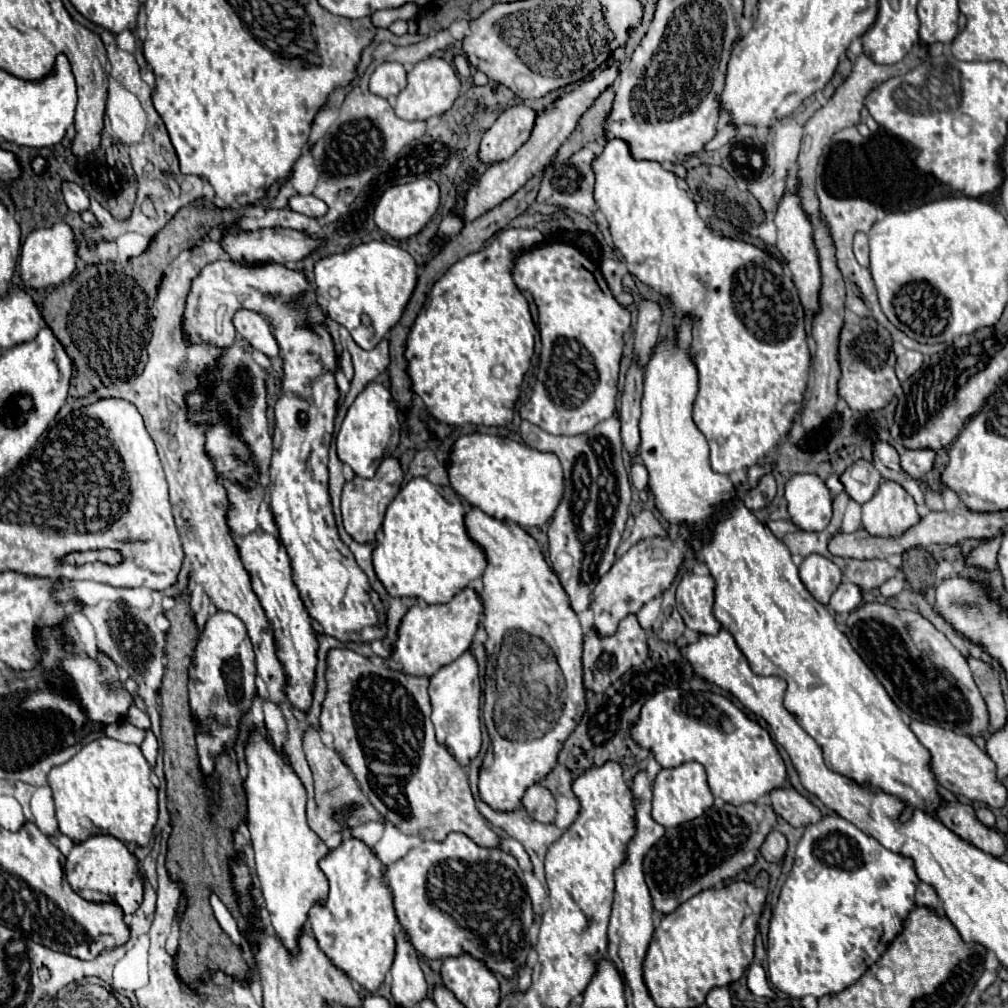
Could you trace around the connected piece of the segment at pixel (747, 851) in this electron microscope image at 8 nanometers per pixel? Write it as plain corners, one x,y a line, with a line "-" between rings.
719,801
701,817
667,829
643,861
645,883
651,893
653,909
661,915
673,913
693,895
721,887
727,879
733,879
739,871
751,867
767,831
771,831
775,823
777,815
767,803
743,803
735,807

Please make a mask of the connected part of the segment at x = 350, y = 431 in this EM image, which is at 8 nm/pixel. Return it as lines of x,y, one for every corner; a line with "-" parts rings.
369,383
353,401
347,411
347,417
337,435
337,457
341,463
347,463
355,475
373,477
387,447
399,441
399,419
397,407
389,395
389,391
379,383

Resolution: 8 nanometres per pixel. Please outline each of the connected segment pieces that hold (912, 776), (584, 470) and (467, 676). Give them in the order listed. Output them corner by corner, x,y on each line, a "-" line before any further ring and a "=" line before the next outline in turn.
683,315
675,321
673,333
663,341
657,341
653,353
645,365
643,399
641,399
641,445
639,457
649,473
649,491
653,493
655,507
671,527
689,527
691,535
687,545
695,551
697,559
707,565
715,579
715,619
735,637
739,649
749,659
751,669
757,675
779,675
787,681
785,707
797,719
797,723
823,747
827,765
841,775
855,779
857,783
871,783
891,795
903,799
909,807
903,819
909,819
913,809
935,813
941,803
935,775
931,773
929,751
919,743
907,723
901,719
901,711
887,695
885,687
875,679
871,669
853,651
849,639
835,627
835,619
827,607
813,599
799,579
797,567
791,561
791,553
783,541
779,541
771,529
757,521
757,517
745,507
737,495
735,483
729,475
719,475
709,465
709,447
701,431
691,419
691,407
697,397
697,367
691,357
691,315
=
613,415
589,433
575,437
551,435
533,423
523,421
521,437
531,449
557,455
563,465
565,493
549,525
549,555
553,571
571,599
573,611
581,613
589,607
591,591
595,589
599,577
611,569
615,549
621,541
621,533
629,517
631,485
621,457
619,415
=
467,649
457,661
441,667
429,683
429,695
433,703
433,725
437,731
437,741
445,745
463,767
479,753
481,749
481,721
479,721
479,705
481,705
481,683
479,683
479,665
471,649

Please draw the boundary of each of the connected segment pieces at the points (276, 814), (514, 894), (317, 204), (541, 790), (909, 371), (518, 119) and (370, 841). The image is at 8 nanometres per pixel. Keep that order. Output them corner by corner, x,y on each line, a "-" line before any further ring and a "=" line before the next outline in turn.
253,731
249,745
245,749
249,775
245,779
247,791
247,827
251,831
251,841
255,849
257,875
261,881
261,893
265,899
265,909
269,911
271,927
283,947
297,955
299,937
303,933
309,909
315,905
325,905
327,901
327,877
319,869
319,861
331,851
305,819
305,789
299,777
293,773
289,761
267,743
265,733
=
451,833
443,843
425,839
421,845
413,847
403,859
395,861
393,865
387,865
383,875
389,881
393,893
397,919
417,955
435,961
457,957
465,951
471,957
479,959
491,973
505,979
511,979
521,967
525,967
529,947
533,949
533,911
531,899
525,891
523,871
519,869
513,855
503,851
487,851
471,843
467,835
=
293,195
289,199
289,207
297,213
303,213
303,215
315,217
315,219
327,213
327,205
313,195
=
533,785
523,795
523,807
531,815
531,819
541,823
553,823
555,821
555,797
549,789
541,785
=
905,351
901,357
897,357
897,365
895,365
897,377
899,377
901,381
905,381
905,379
911,377
921,365
923,365
923,355
921,355
919,351
=
515,105
503,111
481,139
479,161
499,163
509,159
527,141
527,135
531,135
535,115
537,113
525,105
=
367,821
367,823
363,823
363,825
355,825
355,829
349,831
349,837
355,837
355,839
363,841
365,845
373,847
373,845
379,841
381,833
383,833
383,825

